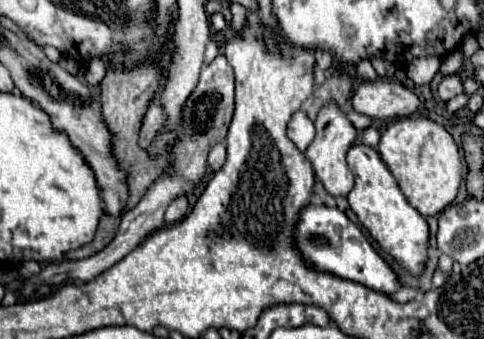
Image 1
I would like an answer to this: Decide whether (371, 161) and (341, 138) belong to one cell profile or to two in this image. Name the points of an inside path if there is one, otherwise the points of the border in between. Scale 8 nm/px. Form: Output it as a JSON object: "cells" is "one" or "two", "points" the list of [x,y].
{"cells":"two","points":[[347,197],[354,186],[354,176],[348,167],[347,154],[352,145],[360,142]]}

